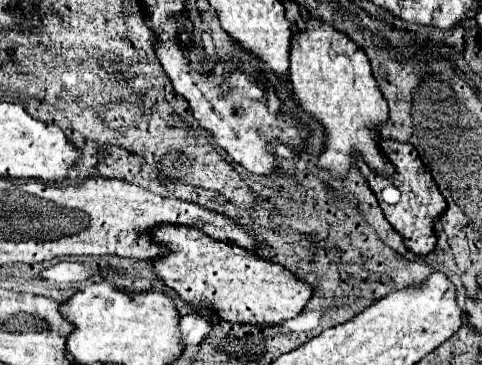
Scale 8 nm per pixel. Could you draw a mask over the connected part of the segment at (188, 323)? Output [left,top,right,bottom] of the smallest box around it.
[179,315,211,347]

